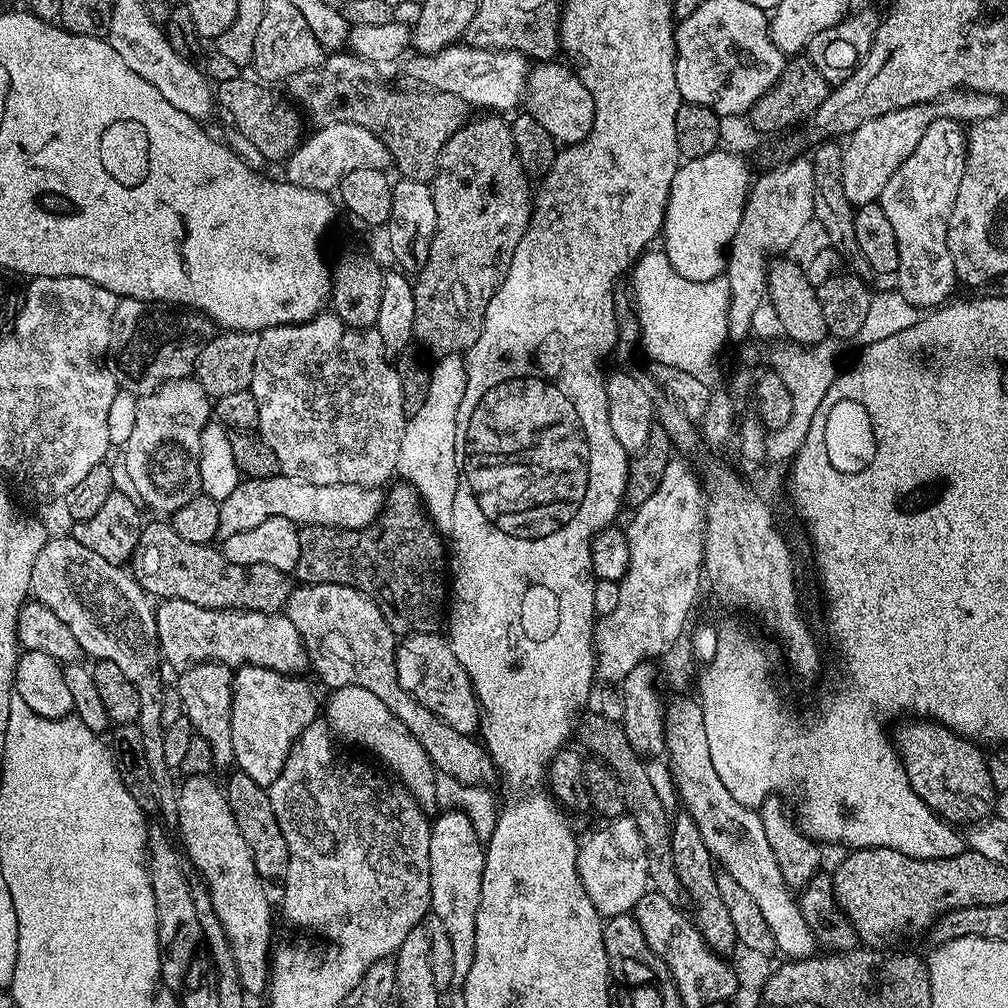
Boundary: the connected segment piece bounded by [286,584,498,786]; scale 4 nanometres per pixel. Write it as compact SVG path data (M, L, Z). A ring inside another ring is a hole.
M300 584L293 587L290 598L286 605L286 614L290 622L294 624L294 630L304 643L304 649L308 652L311 671L320 675L324 684L329 684L329 689L335 690L345 688L353 684L362 686L362 690L370 690L370 694L382 698L386 706L402 722L404 726L416 738L422 742L428 756L443 775L453 776L460 784L491 785L492 779L497 779L498 773L495 764L492 763L492 755L479 739L472 736L464 736L454 726L442 722L438 714L434 714L426 706L422 706L412 693L406 691L400 684L400 673L398 671L398 657L396 646L398 643L397 633L392 631L391 626L386 622L382 610L365 592L357 588L342 586L341 584Z

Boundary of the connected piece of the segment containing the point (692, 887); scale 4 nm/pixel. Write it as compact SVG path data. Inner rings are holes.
M680 810L672 816L672 869L678 874L685 893L696 899L696 909L690 912L690 919L702 938L715 952L729 954L737 951L738 941L734 934L734 922L722 902L722 894L718 894L716 874L717 865L712 859L710 850L706 850L706 842L702 842L698 826L694 826L694 818L685 810Z

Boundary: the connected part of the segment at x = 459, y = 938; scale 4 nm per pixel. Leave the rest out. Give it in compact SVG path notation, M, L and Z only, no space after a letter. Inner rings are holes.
M444 810L440 817L431 821L432 833L430 834L430 886L432 887L432 907L431 915L442 918L442 922L446 926L446 934L450 934L450 950L454 950L454 974L453 981L463 982L466 974L470 970L470 962L474 962L474 926L476 925L476 911L478 910L478 902L482 898L482 874L484 873L484 849L482 837L476 833L474 826L470 822L470 818L466 818L466 814L459 810Z

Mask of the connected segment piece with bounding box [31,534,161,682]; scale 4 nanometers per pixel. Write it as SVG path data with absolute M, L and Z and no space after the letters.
M71 534L53 535L34 562L31 595L66 622L78 638L81 653L89 652L93 661L116 663L126 678L138 682L143 676L153 675L152 667L161 659L160 643L153 601L135 575L124 571L121 565L106 562L106 558L82 546Z

